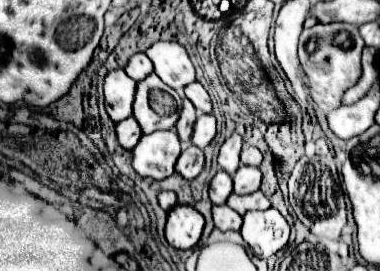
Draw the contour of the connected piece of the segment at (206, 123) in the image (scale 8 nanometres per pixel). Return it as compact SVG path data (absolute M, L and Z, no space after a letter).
M199 115L193 127L191 143L199 149L205 149L215 137L215 117L213 115Z

